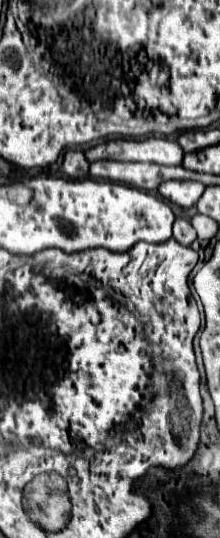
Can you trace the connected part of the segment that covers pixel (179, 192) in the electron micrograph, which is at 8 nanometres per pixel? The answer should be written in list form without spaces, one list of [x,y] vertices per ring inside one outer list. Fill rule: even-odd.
[[[166,181],[158,187],[158,193],[164,199],[188,209],[196,205],[198,197],[204,193],[204,185],[198,181]]]

